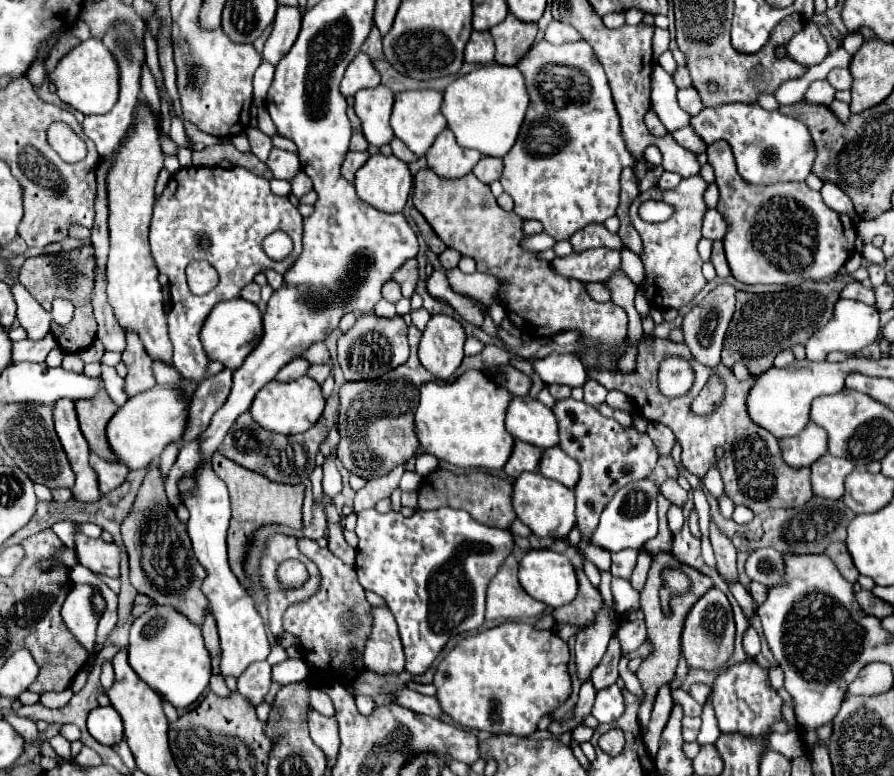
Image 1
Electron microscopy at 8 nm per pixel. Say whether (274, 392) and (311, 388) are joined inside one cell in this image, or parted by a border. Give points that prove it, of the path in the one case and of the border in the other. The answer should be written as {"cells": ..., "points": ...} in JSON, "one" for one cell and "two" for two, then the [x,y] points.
{"cells":"one","points":[[293,392]]}

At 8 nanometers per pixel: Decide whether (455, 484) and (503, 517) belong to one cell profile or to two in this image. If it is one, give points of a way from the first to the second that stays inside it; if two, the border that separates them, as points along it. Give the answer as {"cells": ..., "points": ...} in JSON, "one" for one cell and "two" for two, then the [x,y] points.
{"cells":"one","points":[[507,512]]}

